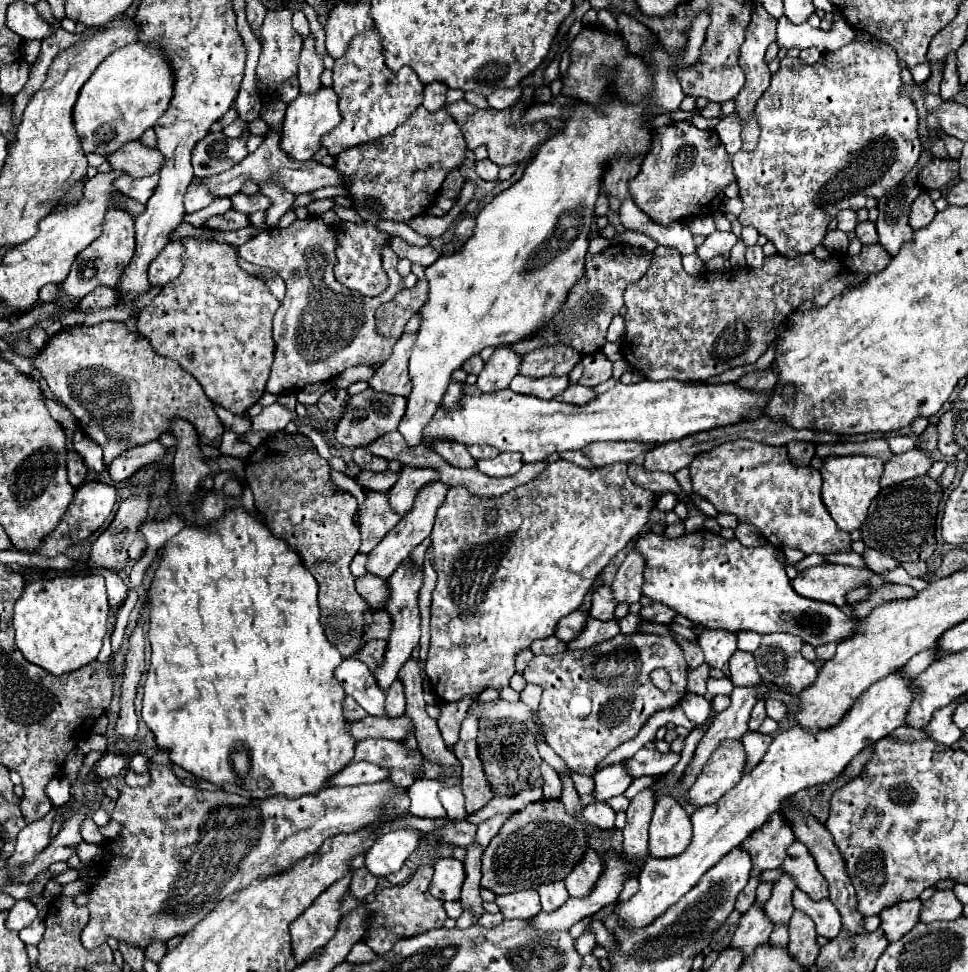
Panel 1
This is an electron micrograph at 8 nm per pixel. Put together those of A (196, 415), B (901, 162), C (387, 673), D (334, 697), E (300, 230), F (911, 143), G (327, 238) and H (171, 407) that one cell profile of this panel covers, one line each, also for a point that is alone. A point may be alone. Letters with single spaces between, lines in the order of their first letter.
A H
B F
C
D
E G

